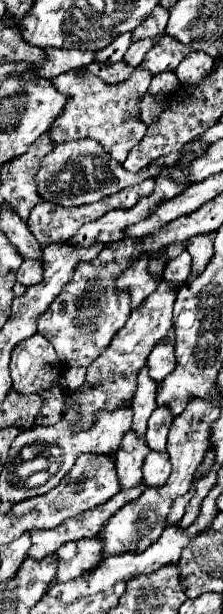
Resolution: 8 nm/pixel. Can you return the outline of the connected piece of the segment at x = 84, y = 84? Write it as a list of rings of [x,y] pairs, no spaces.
[[[142,66],[134,68],[132,76],[120,84],[104,84],[102,78],[80,70],[70,70],[52,78],[56,90],[68,94],[68,104],[50,126],[50,138],[58,144],[76,138],[94,138],[114,160],[124,162],[128,152],[142,140],[146,132],[144,122],[140,122],[140,98],[144,98],[150,80],[152,74],[148,74],[148,70]]]

